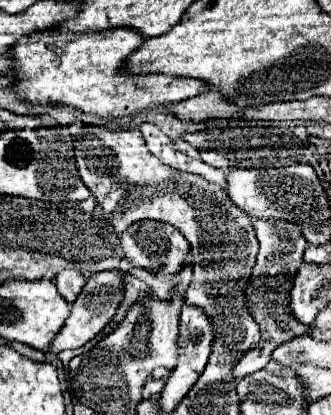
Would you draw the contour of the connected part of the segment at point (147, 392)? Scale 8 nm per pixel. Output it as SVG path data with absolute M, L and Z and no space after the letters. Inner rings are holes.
M148 379L146 385L144 385L144 389L142 389L142 397L144 399L154 397L154 395L158 395L162 391L162 387L164 387L164 381L162 379Z

